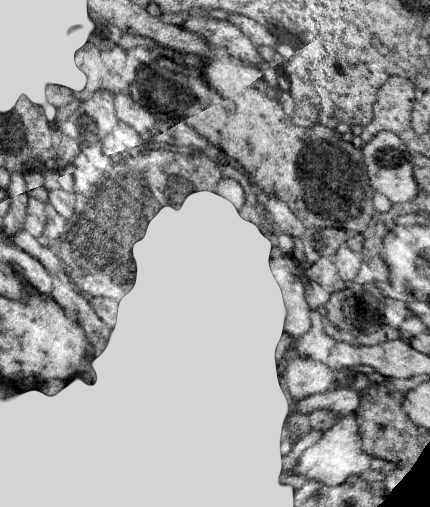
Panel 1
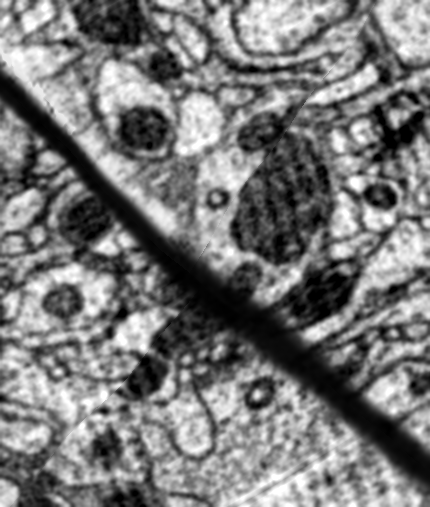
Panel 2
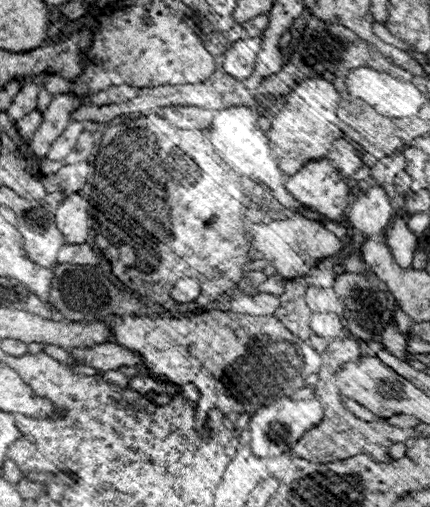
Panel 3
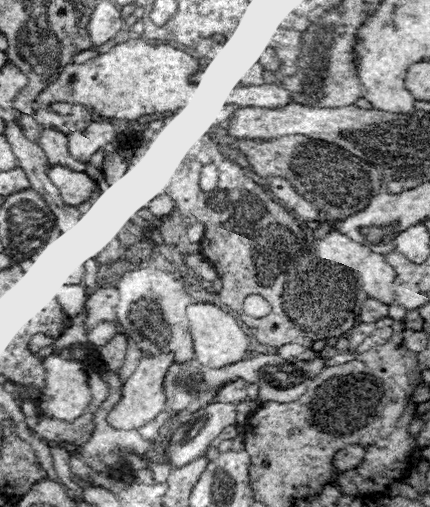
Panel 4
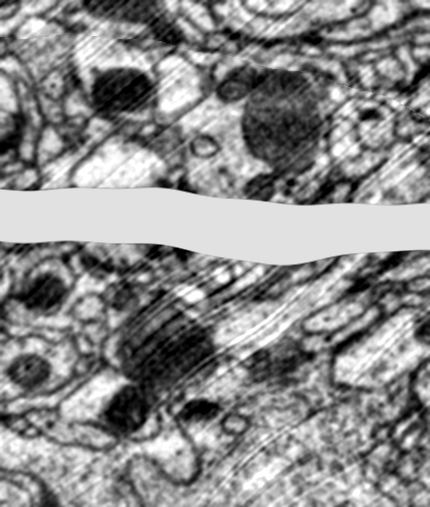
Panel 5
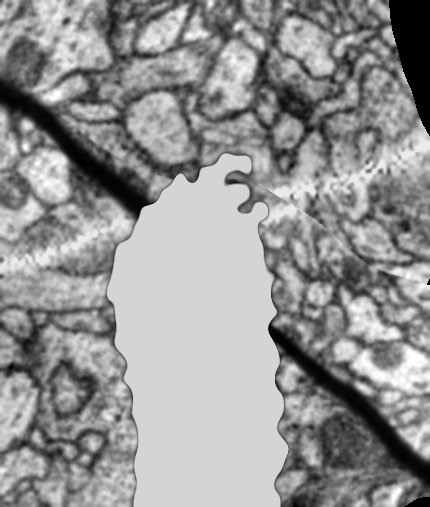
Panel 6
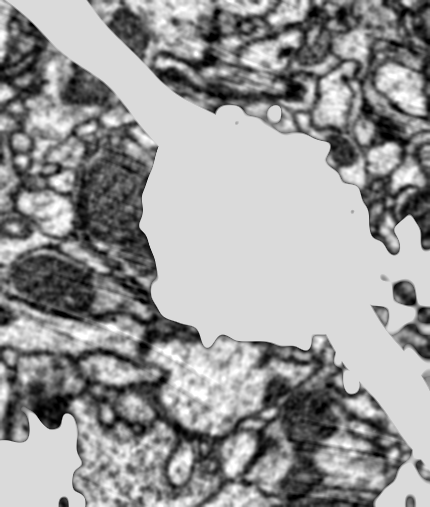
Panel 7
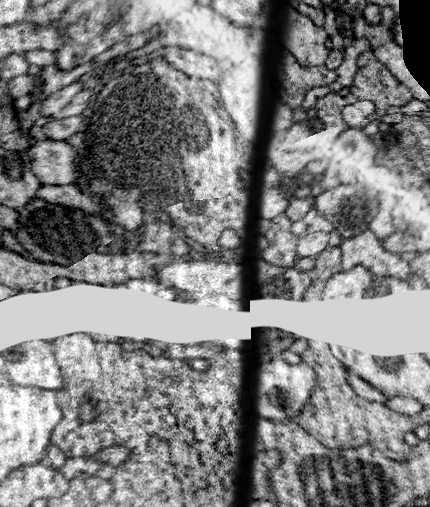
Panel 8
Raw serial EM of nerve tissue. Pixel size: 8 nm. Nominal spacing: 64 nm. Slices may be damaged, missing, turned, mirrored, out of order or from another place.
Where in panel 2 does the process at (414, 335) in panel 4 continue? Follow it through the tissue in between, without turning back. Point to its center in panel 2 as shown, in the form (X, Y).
(398, 118)

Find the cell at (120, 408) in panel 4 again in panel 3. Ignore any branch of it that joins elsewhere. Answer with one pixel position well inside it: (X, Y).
(303, 134)

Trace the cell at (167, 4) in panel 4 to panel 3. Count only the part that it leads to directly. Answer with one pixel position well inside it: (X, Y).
(233, 361)

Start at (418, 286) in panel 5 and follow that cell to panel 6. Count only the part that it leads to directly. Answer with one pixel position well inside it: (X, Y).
(19, 323)

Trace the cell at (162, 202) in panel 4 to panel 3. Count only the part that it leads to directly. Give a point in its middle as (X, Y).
(276, 285)

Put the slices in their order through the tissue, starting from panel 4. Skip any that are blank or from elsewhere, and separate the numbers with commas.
4, 7, 6, 8, 3, 1, 2, 5

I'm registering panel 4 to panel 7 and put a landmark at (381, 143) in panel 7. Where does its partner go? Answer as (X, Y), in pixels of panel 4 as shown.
(99, 332)

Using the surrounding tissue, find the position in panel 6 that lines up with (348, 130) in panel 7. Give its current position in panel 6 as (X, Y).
(250, 102)

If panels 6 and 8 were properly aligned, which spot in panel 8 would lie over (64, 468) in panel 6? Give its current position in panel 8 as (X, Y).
(85, 484)

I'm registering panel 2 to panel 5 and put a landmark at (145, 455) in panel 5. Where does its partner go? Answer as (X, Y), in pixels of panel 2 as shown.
(157, 418)

